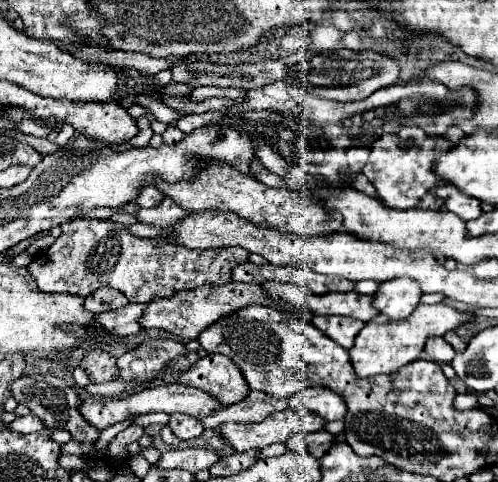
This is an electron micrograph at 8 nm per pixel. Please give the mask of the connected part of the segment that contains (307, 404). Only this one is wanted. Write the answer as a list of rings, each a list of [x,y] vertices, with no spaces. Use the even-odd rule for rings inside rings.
[[[308,387],[302,393],[292,395],[292,409],[310,409],[316,415],[324,417],[326,421],[340,421],[344,419],[348,407],[340,395],[328,387]]]

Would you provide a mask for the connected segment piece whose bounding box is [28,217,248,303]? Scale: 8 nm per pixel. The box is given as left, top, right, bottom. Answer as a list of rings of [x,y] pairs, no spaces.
[[[84,217],[76,219],[76,223],[66,223],[62,235],[46,253],[34,257],[28,271],[36,279],[40,291],[88,297],[96,289],[108,285],[122,291],[132,303],[150,303],[154,299],[172,297],[184,289],[230,283],[232,267],[244,261],[248,261],[248,253],[238,247],[216,251],[188,249],[174,241],[134,237],[122,223]]]

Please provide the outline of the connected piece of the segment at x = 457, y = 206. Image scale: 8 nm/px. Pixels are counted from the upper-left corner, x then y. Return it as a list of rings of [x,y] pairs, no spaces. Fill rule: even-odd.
[[[456,185],[438,187],[436,193],[446,201],[446,209],[460,215],[460,219],[464,219],[464,221],[470,221],[470,219],[476,219],[482,215],[480,201],[476,197],[462,193]]]

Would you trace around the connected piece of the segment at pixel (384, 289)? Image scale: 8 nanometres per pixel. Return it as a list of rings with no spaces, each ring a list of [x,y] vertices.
[[[410,277],[384,281],[376,293],[376,307],[390,319],[406,319],[420,303],[422,289]]]

